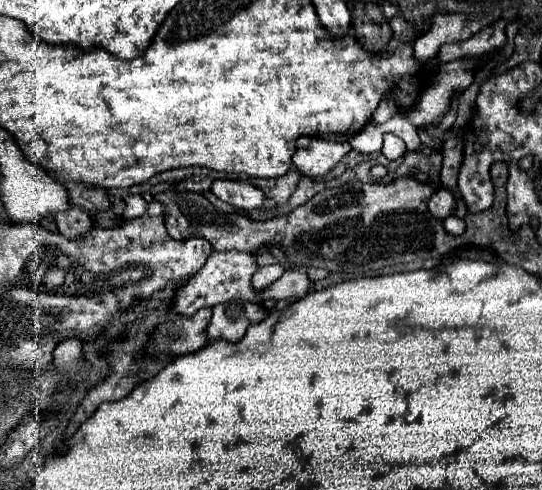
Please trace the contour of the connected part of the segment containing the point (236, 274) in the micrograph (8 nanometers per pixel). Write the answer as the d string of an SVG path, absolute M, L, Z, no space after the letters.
M214 251L206 265L192 275L186 285L182 285L174 299L172 299L172 309L182 313L182 315L194 315L200 307L214 307L218 303L226 303L230 299L246 299L246 301L262 301L254 299L258 293L252 287L252 275L256 273L256 257L252 253L240 253L240 251Z

